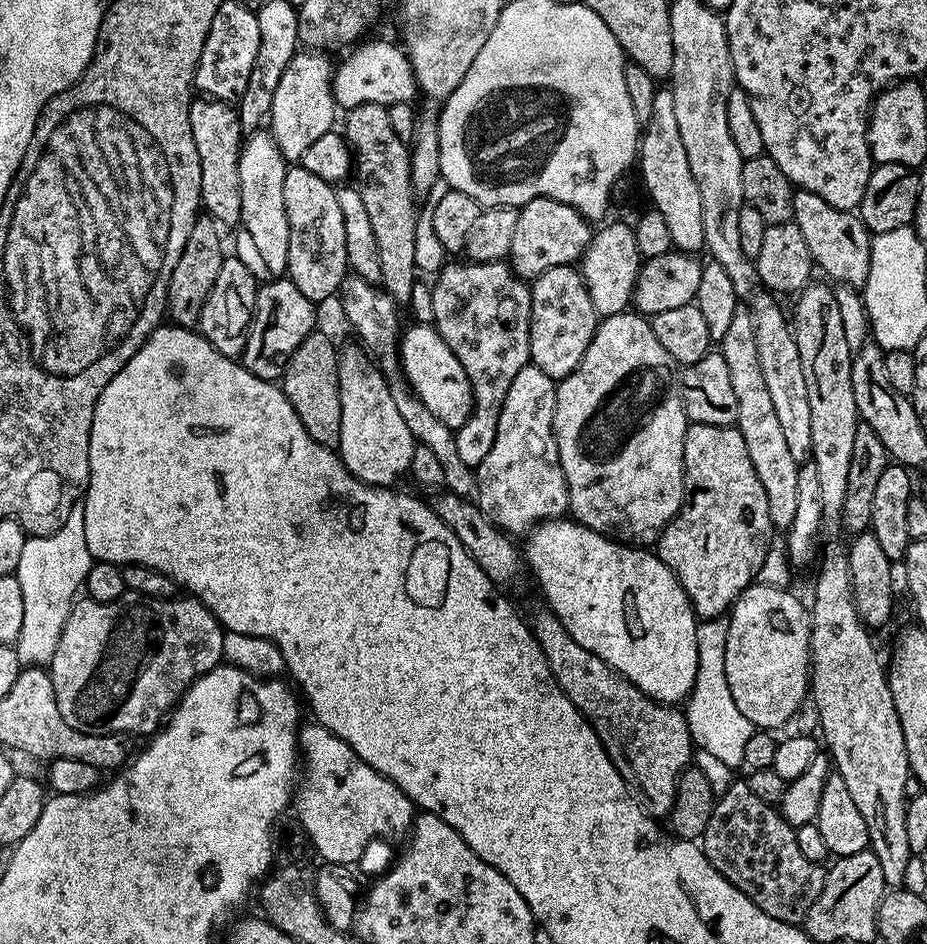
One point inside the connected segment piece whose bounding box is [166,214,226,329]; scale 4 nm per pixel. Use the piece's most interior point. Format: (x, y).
(197, 270)

